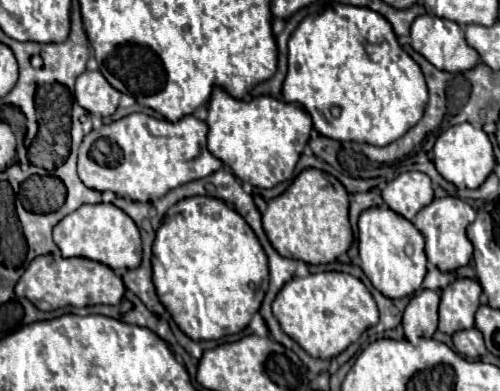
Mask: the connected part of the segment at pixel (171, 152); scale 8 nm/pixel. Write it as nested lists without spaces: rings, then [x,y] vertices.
[[[131,113],[85,135],[79,147],[77,171],[81,181],[91,189],[113,191],[135,201],[155,201],[187,181],[211,175],[221,165],[207,149],[205,121],[187,115],[171,123],[145,113]]]

